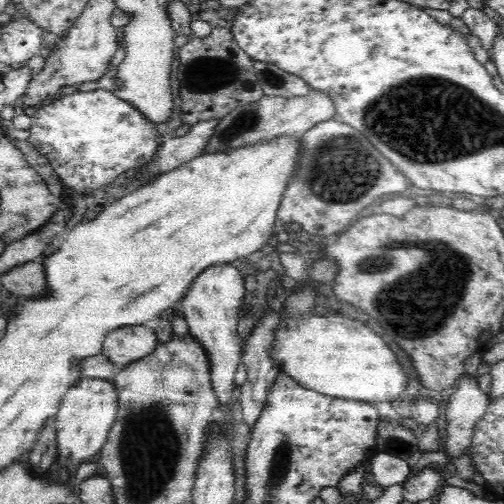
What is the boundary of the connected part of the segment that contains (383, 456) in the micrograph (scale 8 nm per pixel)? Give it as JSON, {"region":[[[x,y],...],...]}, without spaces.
{"region":[[[376,451],[370,459],[371,476],[382,487],[390,487],[406,481],[410,466],[398,455]]]}

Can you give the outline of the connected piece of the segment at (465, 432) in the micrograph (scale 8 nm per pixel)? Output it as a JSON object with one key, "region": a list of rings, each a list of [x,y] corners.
{"region":[[[467,370],[455,384],[456,391],[446,405],[447,438],[443,450],[449,459],[468,451],[476,423],[486,414],[492,398],[486,395],[472,370]]]}

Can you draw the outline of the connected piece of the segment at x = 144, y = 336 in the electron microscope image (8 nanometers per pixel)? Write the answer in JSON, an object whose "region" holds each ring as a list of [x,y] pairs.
{"region":[[[128,325],[111,330],[106,335],[104,342],[102,342],[101,353],[108,357],[114,365],[124,368],[131,362],[144,358],[147,354],[154,352],[154,348],[156,348],[158,342],[154,331],[145,325]]]}

